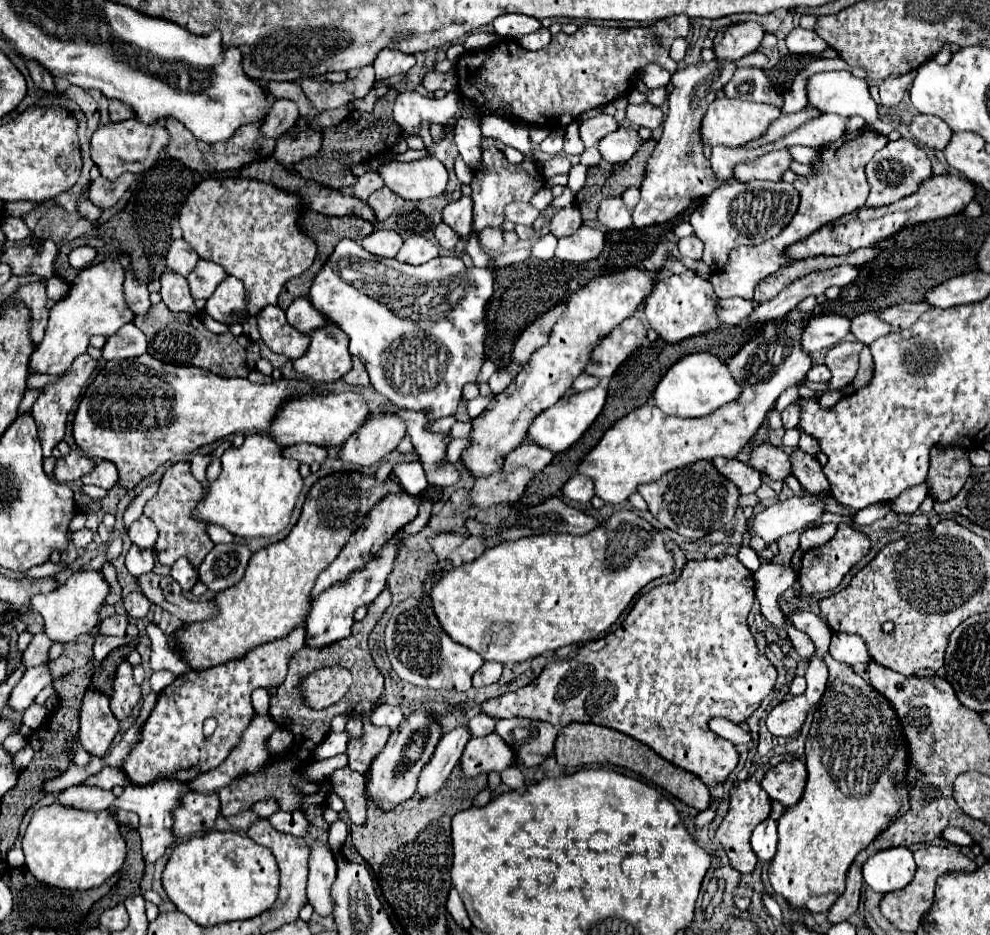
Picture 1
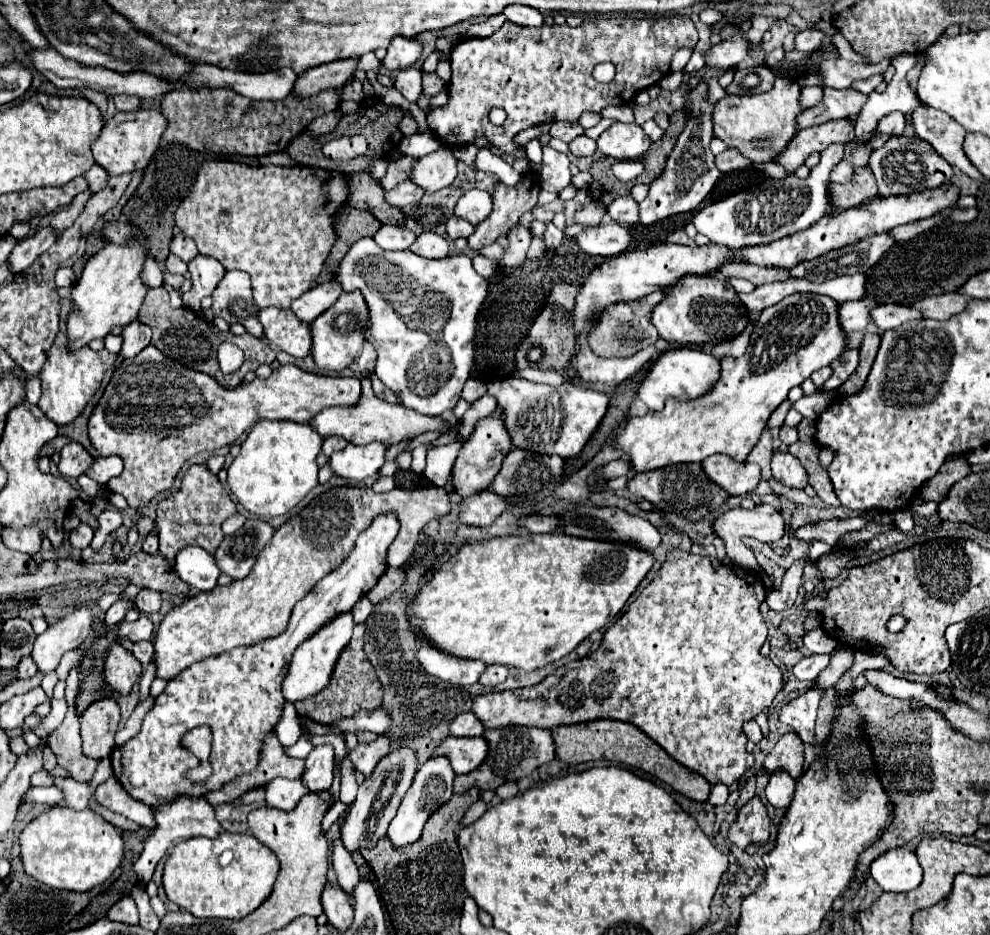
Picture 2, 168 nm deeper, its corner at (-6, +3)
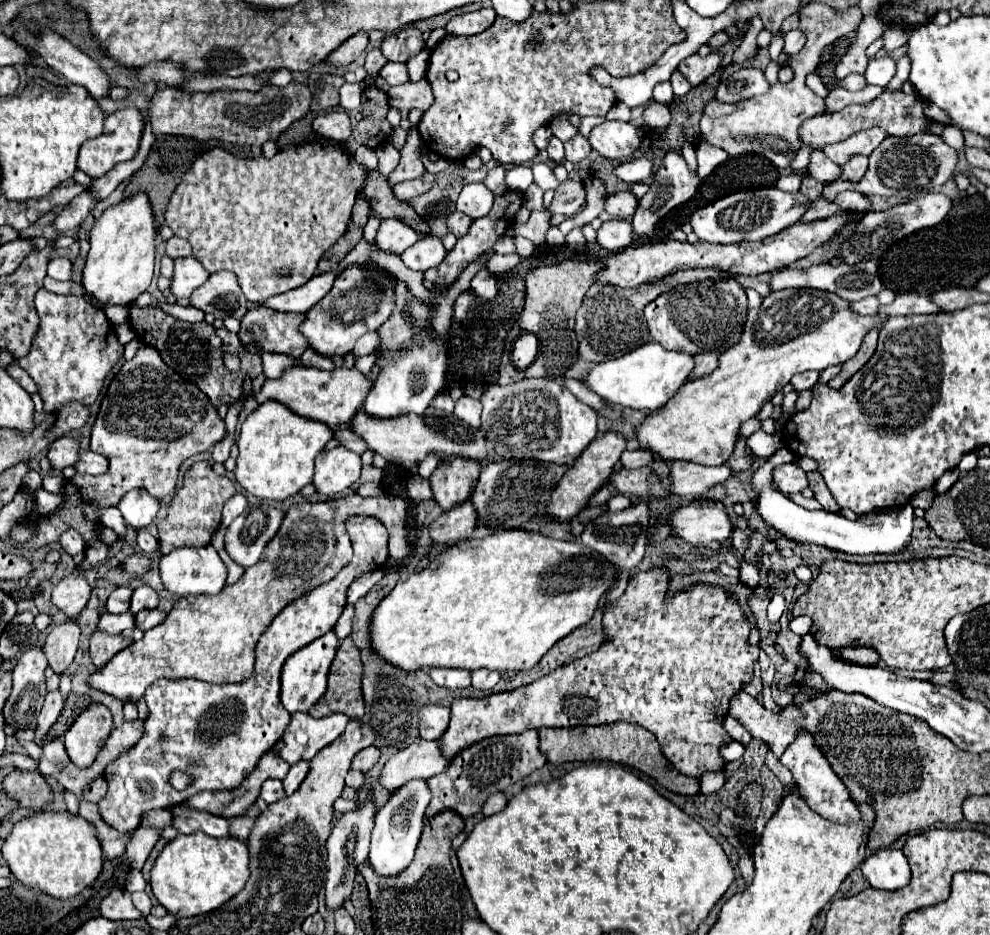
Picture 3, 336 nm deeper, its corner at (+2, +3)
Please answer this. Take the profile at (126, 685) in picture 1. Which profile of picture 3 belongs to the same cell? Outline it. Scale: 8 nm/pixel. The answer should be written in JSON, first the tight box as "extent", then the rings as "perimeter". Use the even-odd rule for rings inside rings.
{"extent":[89,630,133,670],"perimeter":[[[95,630],[93,636],[91,636],[91,646],[89,646],[89,654],[91,654],[91,660],[93,660],[95,668],[101,670],[117,652],[127,648],[131,642],[133,642],[131,638],[125,638],[121,634],[113,636],[113,634]]]}

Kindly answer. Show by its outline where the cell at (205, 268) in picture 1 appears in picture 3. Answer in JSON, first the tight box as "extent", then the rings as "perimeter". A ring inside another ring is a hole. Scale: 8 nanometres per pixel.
{"extent":[171,256,209,298],"perimeter":[[[195,256],[177,258],[175,260],[175,276],[171,282],[171,290],[175,298],[189,298],[195,288],[203,286],[209,278],[209,272]]]}

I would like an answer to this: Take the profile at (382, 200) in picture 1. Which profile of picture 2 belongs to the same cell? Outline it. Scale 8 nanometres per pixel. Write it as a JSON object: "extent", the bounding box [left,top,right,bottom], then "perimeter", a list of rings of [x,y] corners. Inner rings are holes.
{"extent":[385,180,423,208],"perimeter":[[[411,180],[409,182],[401,182],[399,186],[395,186],[393,190],[385,192],[385,200],[391,204],[391,206],[397,206],[397,208],[403,208],[407,204],[413,204],[413,202],[419,202],[423,196],[423,188],[419,188],[417,184],[413,184]]]}

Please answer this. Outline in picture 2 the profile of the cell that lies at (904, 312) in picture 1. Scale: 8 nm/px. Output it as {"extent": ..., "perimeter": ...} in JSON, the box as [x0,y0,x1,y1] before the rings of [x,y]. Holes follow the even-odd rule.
{"extent":[921,292,971,320],"perimeter":[[[947,292],[941,296],[931,296],[921,300],[921,312],[925,318],[933,320],[949,320],[951,316],[963,312],[967,304],[971,302],[969,296],[959,294],[959,292]]]}

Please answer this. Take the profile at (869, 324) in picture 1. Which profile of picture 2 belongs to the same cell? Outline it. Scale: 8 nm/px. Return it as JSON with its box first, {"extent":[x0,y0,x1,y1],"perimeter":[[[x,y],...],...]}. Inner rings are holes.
{"extent":[871,304,923,332],"perimeter":[[[883,304],[871,310],[871,316],[875,320],[875,324],[881,328],[881,332],[889,330],[889,328],[897,328],[903,322],[915,320],[915,318],[923,318],[923,314],[913,308],[913,306],[901,306],[901,304]]]}

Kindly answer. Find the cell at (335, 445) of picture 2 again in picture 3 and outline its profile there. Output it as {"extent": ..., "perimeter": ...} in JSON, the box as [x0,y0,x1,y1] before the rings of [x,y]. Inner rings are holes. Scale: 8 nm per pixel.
{"extent":[333,426,367,454],"perimeter":[[[347,426],[337,428],[337,430],[333,432],[333,438],[335,438],[341,446],[345,446],[345,448],[349,448],[349,450],[355,450],[355,452],[359,452],[359,454],[363,454],[363,452],[367,450],[367,444],[363,444],[363,440],[359,440]]]}

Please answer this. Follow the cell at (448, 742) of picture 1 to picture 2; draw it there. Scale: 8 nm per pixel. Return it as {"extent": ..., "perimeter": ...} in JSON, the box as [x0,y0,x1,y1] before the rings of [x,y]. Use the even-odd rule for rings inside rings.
{"extent":[387,756,455,848],"perimeter":[[[443,756],[427,760],[425,764],[419,766],[411,788],[403,796],[403,800],[399,804],[399,810],[397,810],[395,818],[391,820],[391,824],[387,828],[387,838],[391,840],[393,848],[403,848],[403,846],[413,844],[415,840],[419,840],[419,836],[423,832],[423,826],[429,820],[429,816],[451,798],[451,794],[453,794],[453,778],[455,778],[455,774],[453,774],[453,770],[449,766],[449,760],[443,758]]]}

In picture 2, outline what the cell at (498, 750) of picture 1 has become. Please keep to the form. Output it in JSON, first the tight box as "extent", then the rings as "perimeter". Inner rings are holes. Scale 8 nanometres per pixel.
{"extent":[431,736,489,774],"perimeter":[[[447,736],[445,740],[441,740],[441,744],[435,746],[431,758],[447,756],[455,774],[467,774],[485,760],[487,752],[489,748],[483,736],[473,736],[473,738]]]}

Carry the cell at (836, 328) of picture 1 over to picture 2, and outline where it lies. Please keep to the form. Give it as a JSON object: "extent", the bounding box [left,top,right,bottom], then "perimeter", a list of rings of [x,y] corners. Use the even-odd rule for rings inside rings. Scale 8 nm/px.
{"extent":[839,300,871,332],"perimeter":[[[863,300],[857,302],[843,302],[839,308],[841,326],[845,332],[857,332],[865,330],[865,326],[871,322],[871,310]]]}

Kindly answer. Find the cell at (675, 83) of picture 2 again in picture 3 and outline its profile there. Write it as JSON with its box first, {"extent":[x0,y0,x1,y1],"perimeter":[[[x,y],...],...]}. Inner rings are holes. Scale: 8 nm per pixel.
{"extent":[653,82,675,104],"perimeter":[[[661,82],[653,88],[653,98],[657,102],[663,102],[663,104],[669,104],[675,96],[673,96],[673,90],[671,90],[671,84],[669,82]]]}

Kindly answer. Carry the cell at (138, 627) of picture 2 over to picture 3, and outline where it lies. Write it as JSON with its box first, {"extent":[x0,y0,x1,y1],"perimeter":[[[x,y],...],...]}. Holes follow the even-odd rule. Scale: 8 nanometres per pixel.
{"extent":[135,610,167,632],"perimeter":[[[143,610],[139,614],[135,614],[135,626],[143,632],[155,628],[157,624],[163,622],[163,618],[167,616],[167,612],[161,612],[161,610]]]}

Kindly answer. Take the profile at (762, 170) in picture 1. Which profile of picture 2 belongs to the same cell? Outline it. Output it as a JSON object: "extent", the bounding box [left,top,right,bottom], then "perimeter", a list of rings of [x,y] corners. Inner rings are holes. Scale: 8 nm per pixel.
{"extent":[777,118,855,172],"perimeter":[[[851,118],[843,120],[831,120],[825,124],[819,124],[815,128],[803,128],[795,134],[791,144],[779,158],[777,164],[785,166],[789,172],[795,172],[809,154],[823,152],[829,144],[847,144],[855,138],[855,122]]]}

